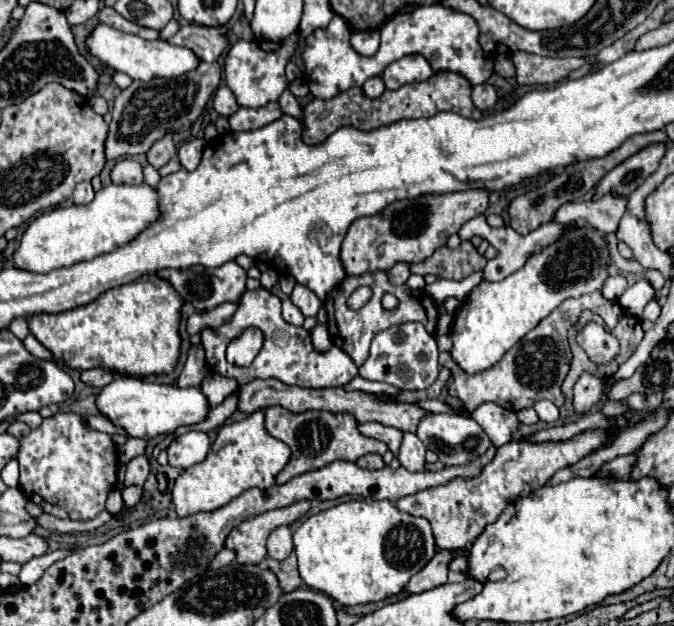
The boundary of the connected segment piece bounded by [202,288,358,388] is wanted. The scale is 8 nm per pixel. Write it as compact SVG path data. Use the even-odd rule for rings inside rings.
M264 288L254 290L254 292L246 292L242 296L240 304L238 304L236 314L232 316L232 320L228 324L224 324L220 328L214 328L214 330L212 328L202 330L202 346L206 350L206 360L208 360L210 368L214 372L218 372L220 376L236 378L240 384L248 384L256 378L264 378L264 380L266 378L276 378L284 384L296 384L296 386L302 386L302 388L328 388L328 386L344 386L354 376L358 376L356 364L340 348L332 346L326 354L316 352L312 348L310 332L284 322L282 308L280 308L280 298L274 296L272 292L264 290ZM250 326L262 330L262 334L264 334L262 350L258 352L258 356L254 358L254 362L248 368L230 366L224 358L226 346L230 344L230 340L238 338Z

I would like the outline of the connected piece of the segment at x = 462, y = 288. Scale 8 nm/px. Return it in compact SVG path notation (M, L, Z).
M474 272L472 276L460 280L460 282L454 282L454 280L436 280L434 284L426 286L426 292L430 294L430 298L436 302L436 304L442 304L446 302L448 298L456 298L460 302L466 300L466 294L476 286L480 284L480 272Z

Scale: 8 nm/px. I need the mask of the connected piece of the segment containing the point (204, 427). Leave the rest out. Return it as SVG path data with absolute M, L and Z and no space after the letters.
M234 392L232 396L228 396L220 406L212 408L202 422L192 424L192 426L182 426L182 428L178 428L178 430L176 430L176 436L178 436L178 434L184 434L184 432L190 432L190 430L208 432L208 430L212 430L212 428L218 428L218 426L224 424L224 420L226 420L232 412L236 412L236 392Z

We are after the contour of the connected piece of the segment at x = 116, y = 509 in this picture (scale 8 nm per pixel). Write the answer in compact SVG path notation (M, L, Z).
M114 488L114 490L108 494L106 510L108 510L112 516L116 516L116 514L120 514L120 512L124 510L124 500L122 500L122 494L120 494L118 488Z

